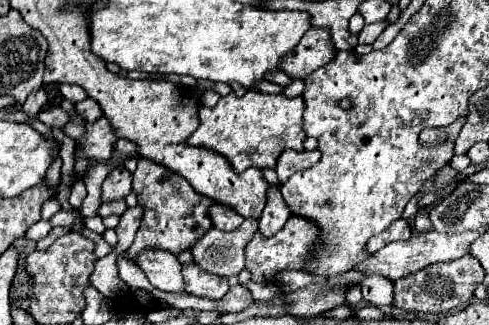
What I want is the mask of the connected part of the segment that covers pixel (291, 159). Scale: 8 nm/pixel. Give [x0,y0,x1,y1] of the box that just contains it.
[275,149,321,183]

